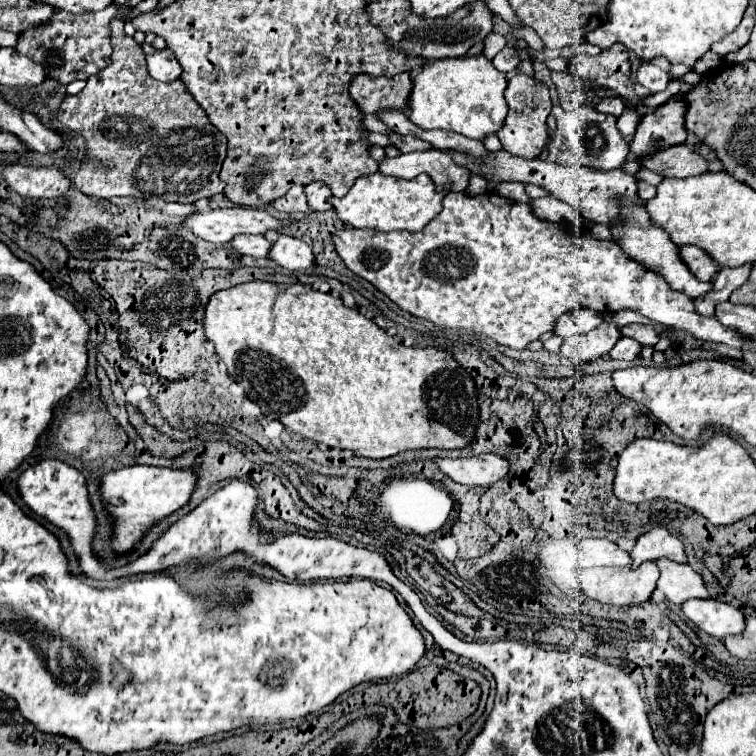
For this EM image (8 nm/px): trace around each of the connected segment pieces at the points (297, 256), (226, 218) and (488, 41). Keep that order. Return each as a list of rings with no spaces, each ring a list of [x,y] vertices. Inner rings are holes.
[[[279,234],[279,238],[273,242],[273,246],[269,250],[269,258],[273,258],[279,266],[283,266],[291,272],[305,270],[313,264],[311,246],[305,244],[303,240],[287,236],[287,234]]]
[[[233,206],[193,212],[183,218],[183,224],[207,242],[225,244],[237,234],[263,234],[265,230],[277,230],[283,222],[275,220],[263,210]]]
[[[491,32],[491,34],[485,38],[485,42],[483,42],[483,56],[485,56],[487,60],[493,60],[493,56],[495,56],[503,46],[505,46],[505,38],[503,38],[501,34]]]

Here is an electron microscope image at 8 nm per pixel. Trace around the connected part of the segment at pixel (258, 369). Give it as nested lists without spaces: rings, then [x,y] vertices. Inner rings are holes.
[[[263,280],[237,284],[233,288],[219,290],[209,298],[209,304],[205,306],[205,316],[203,316],[203,330],[205,330],[205,336],[215,344],[217,356],[227,366],[229,376],[233,376],[243,386],[247,398],[253,400],[263,410],[263,414],[267,418],[279,420],[281,424],[285,424],[287,430],[291,430],[291,432],[295,432],[303,438],[327,444],[329,448],[353,450],[353,454],[367,456],[367,458],[387,458],[387,456],[395,456],[399,452],[413,450],[413,448],[447,448],[447,450],[453,450],[453,448],[463,448],[473,440],[473,434],[475,434],[475,428],[477,428],[479,406],[477,406],[475,382],[469,376],[469,372],[465,372],[453,360],[453,356],[445,350],[405,348],[393,336],[389,336],[383,328],[379,328],[373,320],[363,316],[357,308],[345,306],[341,298],[335,298],[329,292],[323,294],[323,292],[313,290],[313,288],[299,284],[299,282],[297,282],[297,286],[295,284],[289,284],[289,286],[283,284],[281,286],[281,284],[263,282]],[[269,354],[281,354],[285,358],[285,368],[281,368],[281,374],[279,374],[277,368],[269,368]]]

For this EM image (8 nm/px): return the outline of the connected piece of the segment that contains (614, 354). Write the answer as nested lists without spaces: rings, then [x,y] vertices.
[[[621,336],[621,340],[617,340],[617,344],[611,348],[609,356],[613,360],[627,360],[627,362],[631,362],[631,360],[635,360],[639,356],[639,352],[641,352],[641,344],[639,342],[635,342],[635,340],[627,338],[627,336]]]

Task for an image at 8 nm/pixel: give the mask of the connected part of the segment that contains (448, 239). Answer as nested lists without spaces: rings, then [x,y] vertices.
[[[447,192],[445,198],[443,198],[443,210],[439,212],[437,218],[433,218],[421,232],[375,232],[375,230],[339,230],[333,234],[333,242],[335,242],[335,248],[339,252],[339,256],[343,258],[345,266],[355,272],[357,276],[365,278],[367,282],[371,282],[377,290],[381,290],[385,296],[389,296],[401,310],[413,314],[413,316],[419,316],[419,318],[425,318],[437,326],[443,326],[443,328],[457,328],[457,330],[471,330],[471,332],[477,332],[477,334],[483,334],[483,336],[489,336],[493,338],[497,344],[505,344],[505,346],[511,346],[511,348],[525,348],[529,342],[537,340],[541,334],[545,332],[551,332],[555,328],[555,320],[569,312],[569,310],[577,310],[577,308],[591,308],[595,312],[617,312],[617,310],[635,310],[643,316],[647,316],[649,320],[653,322],[659,322],[663,326],[671,326],[671,328],[677,328],[677,330],[683,330],[683,332],[689,332],[693,334],[695,338],[699,340],[713,340],[713,342],[725,342],[729,344],[731,348],[741,348],[741,338],[743,334],[735,332],[735,330],[729,330],[729,328],[723,328],[715,316],[699,316],[693,308],[693,300],[681,292],[675,292],[669,288],[669,284],[665,282],[663,276],[657,276],[657,272],[651,272],[647,268],[643,268],[641,264],[637,264],[635,260],[631,260],[629,256],[625,256],[625,252],[613,242],[613,240],[597,240],[591,236],[591,232],[585,232],[583,228],[577,230],[577,226],[569,224],[569,222],[559,222],[559,224],[553,224],[553,222],[545,222],[545,220],[537,220],[537,216],[533,212],[529,212],[531,208],[527,204],[517,204],[513,200],[507,200],[503,196],[497,196],[491,192],[489,194],[481,194],[481,196],[467,196],[463,192]]]

